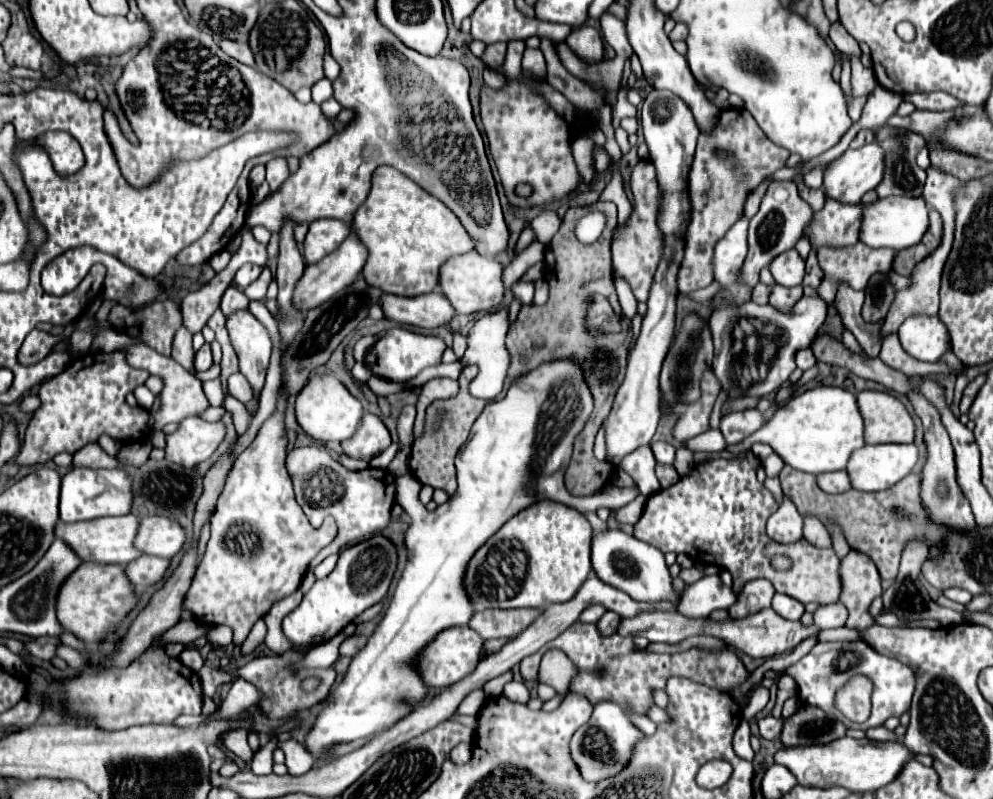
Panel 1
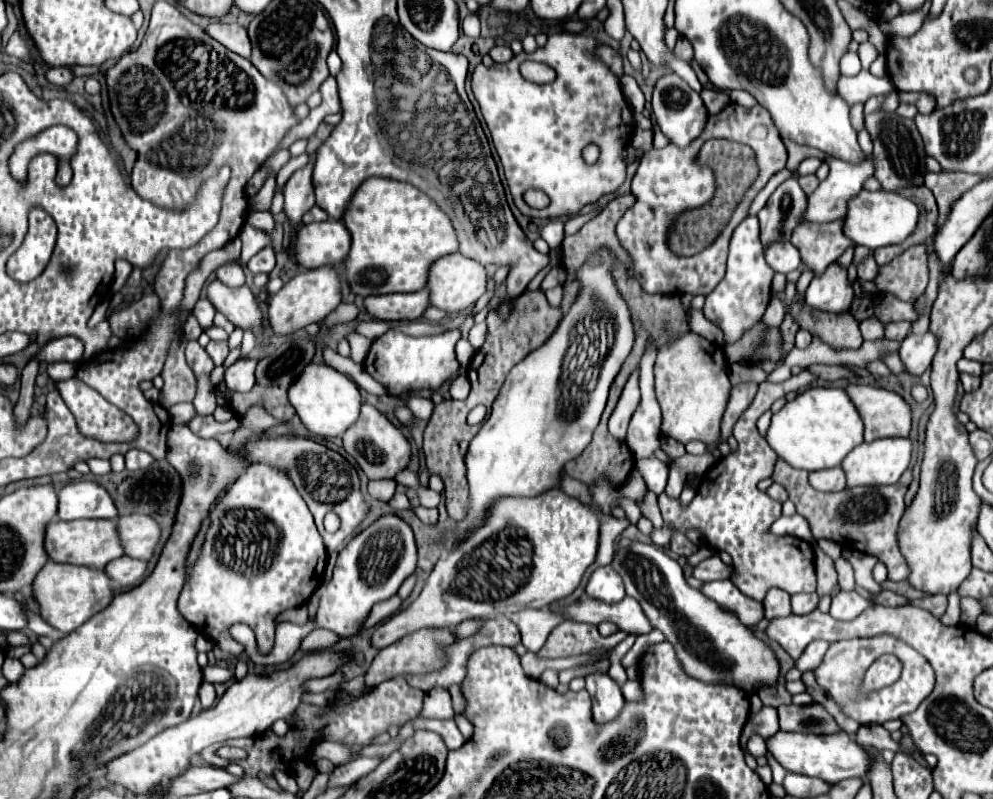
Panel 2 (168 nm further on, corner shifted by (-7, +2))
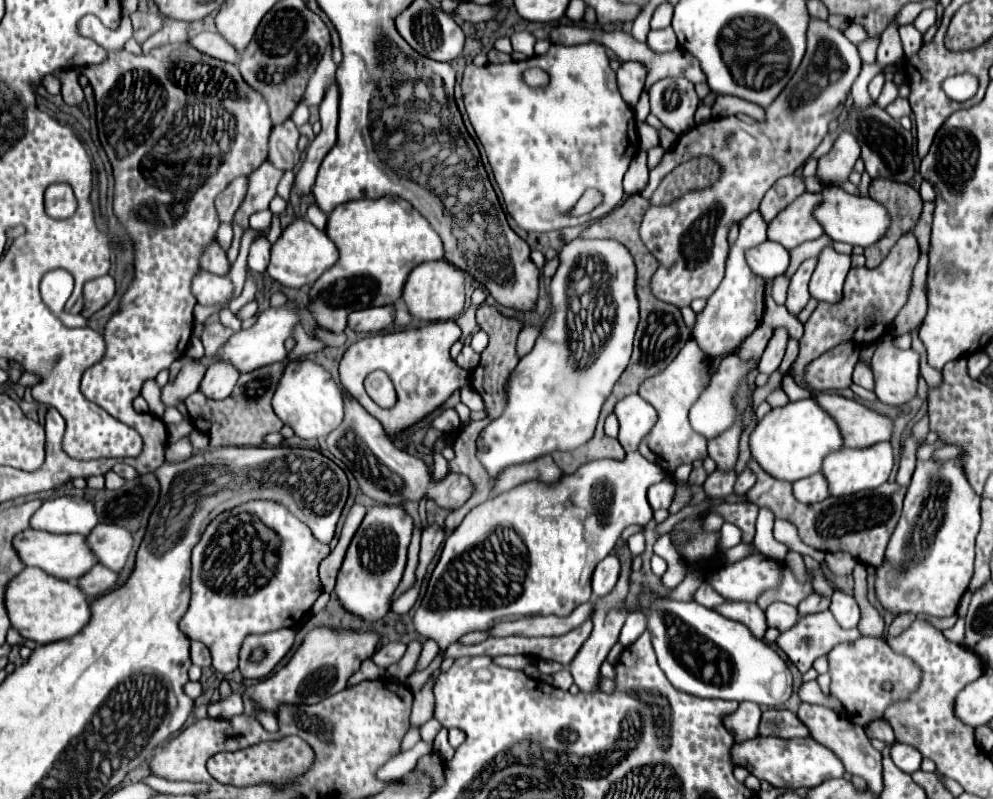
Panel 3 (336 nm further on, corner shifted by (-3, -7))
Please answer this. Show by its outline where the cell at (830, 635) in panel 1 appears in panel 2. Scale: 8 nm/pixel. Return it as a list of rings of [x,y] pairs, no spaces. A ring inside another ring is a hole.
[[[813,641],[807,649],[805,649],[805,653],[801,655],[801,659],[799,659],[799,663],[795,661],[795,667],[799,667],[801,671],[807,671],[807,669],[817,669],[819,665],[821,665],[821,661],[823,661],[823,655],[825,655],[825,651],[829,649],[829,643],[827,641]]]

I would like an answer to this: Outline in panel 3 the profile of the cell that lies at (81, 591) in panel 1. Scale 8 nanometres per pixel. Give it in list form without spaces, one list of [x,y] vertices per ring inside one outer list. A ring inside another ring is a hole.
[[[25,568],[21,576],[15,576],[9,582],[9,588],[5,592],[5,606],[11,626],[17,628],[23,638],[35,640],[37,644],[73,638],[91,620],[91,606],[81,586],[77,582],[59,580],[41,568]]]

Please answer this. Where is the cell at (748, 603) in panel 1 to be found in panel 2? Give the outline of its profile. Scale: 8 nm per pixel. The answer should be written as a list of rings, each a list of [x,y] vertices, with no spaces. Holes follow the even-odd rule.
[[[771,589],[763,605],[765,605],[765,619],[777,619],[777,617],[791,615],[791,595],[781,589]]]

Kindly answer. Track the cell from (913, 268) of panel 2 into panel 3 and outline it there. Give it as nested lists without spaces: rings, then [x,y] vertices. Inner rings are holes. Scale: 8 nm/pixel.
[[[909,232],[909,236],[901,236],[901,240],[891,248],[889,256],[873,270],[869,268],[851,268],[849,276],[845,280],[845,292],[841,298],[841,304],[819,304],[811,318],[805,322],[805,334],[799,340],[801,352],[795,364],[791,366],[789,374],[795,376],[797,384],[801,384],[801,376],[805,366],[819,358],[823,352],[831,350],[833,346],[853,340],[857,344],[861,342],[873,342],[877,340],[885,330],[889,330],[891,322],[895,320],[901,306],[905,306],[911,284],[913,284],[913,268],[919,260],[919,246],[915,236]]]

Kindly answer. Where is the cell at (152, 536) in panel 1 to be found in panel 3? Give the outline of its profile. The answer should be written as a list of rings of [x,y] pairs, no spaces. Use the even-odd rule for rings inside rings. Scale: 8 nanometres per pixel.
[[[97,524],[87,538],[91,544],[89,548],[97,552],[101,564],[115,572],[123,570],[133,548],[133,536],[129,530],[115,524]]]

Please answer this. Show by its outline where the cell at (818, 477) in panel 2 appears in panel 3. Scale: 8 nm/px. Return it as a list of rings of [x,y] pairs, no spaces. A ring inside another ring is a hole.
[[[821,474],[809,476],[805,480],[793,482],[793,494],[797,496],[797,500],[801,500],[805,504],[815,504],[829,496],[829,484],[827,484],[825,476],[821,476]]]

